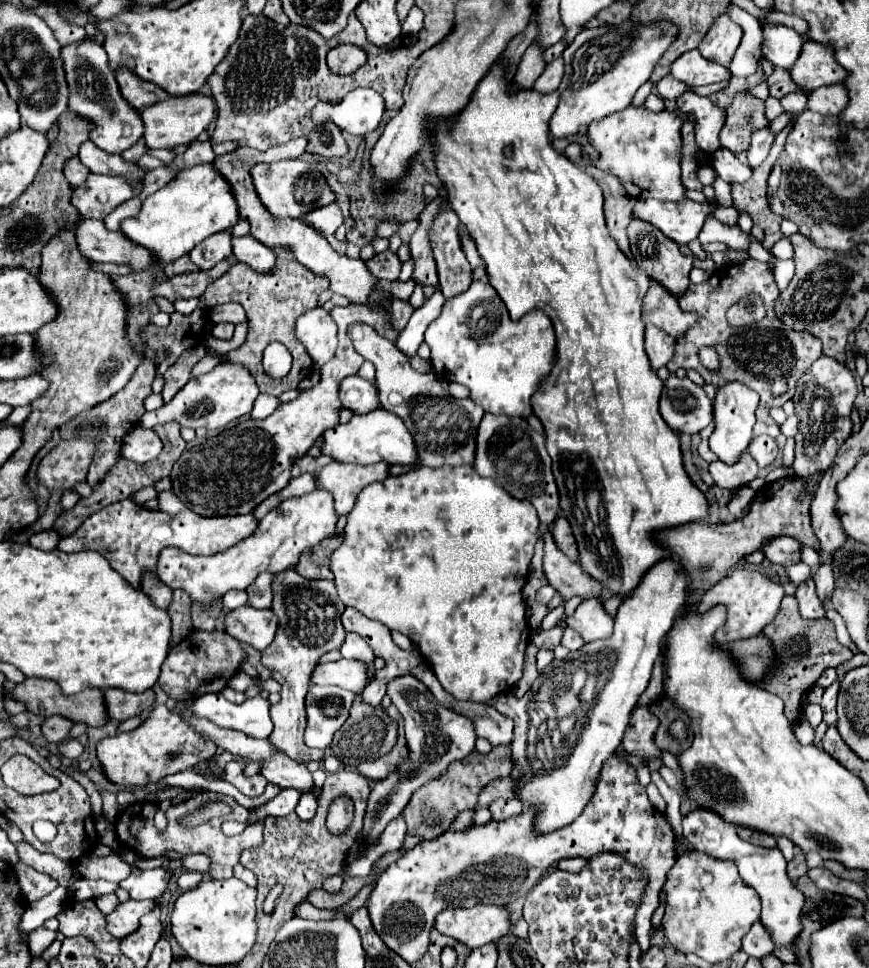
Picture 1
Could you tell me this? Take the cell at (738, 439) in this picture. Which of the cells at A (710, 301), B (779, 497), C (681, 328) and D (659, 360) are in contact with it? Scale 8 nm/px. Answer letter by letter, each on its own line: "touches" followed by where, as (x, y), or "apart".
A: touches (750, 388)
B: apart
C: apart
D: apart

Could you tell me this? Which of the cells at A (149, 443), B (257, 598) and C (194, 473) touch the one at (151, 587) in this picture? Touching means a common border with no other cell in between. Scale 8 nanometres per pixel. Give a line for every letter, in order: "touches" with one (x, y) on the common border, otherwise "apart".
A: apart
B: apart
C: apart

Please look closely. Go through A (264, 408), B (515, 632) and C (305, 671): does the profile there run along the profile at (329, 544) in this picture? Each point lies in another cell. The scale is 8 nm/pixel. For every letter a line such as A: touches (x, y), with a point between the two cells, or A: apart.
A: apart
B: touches (332, 555)
C: touches (312, 578)

